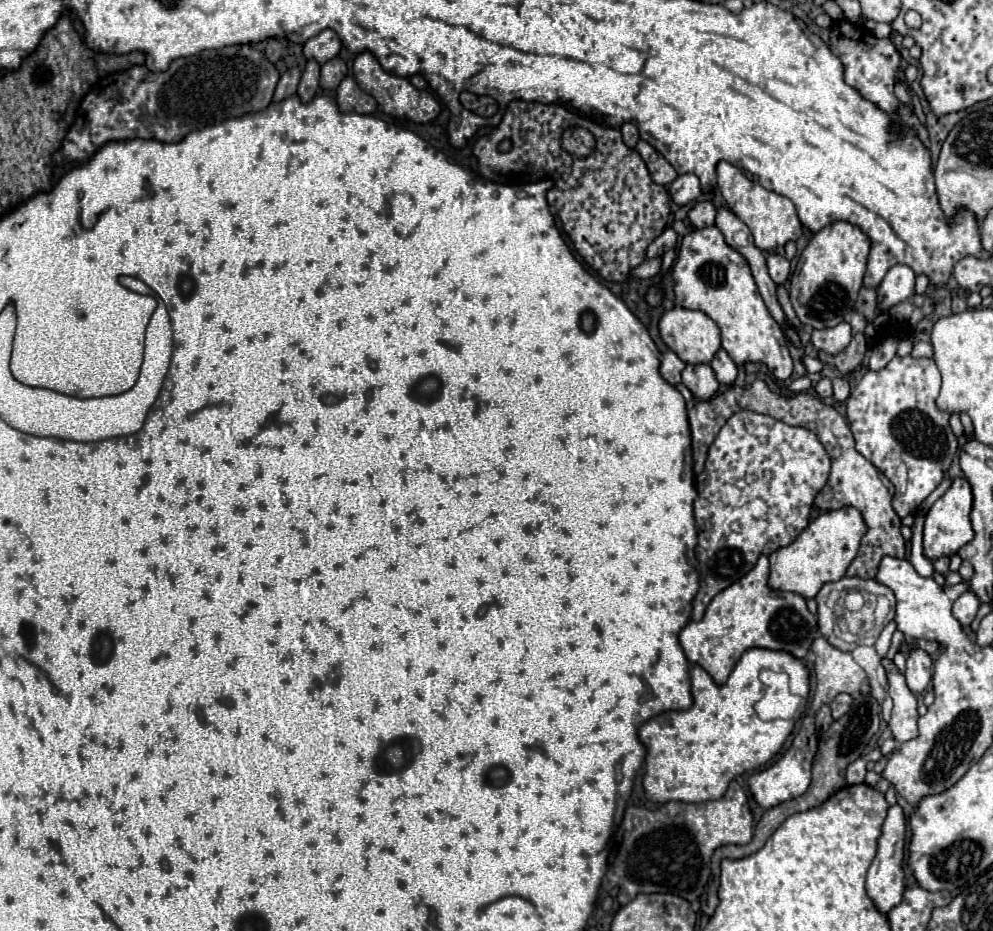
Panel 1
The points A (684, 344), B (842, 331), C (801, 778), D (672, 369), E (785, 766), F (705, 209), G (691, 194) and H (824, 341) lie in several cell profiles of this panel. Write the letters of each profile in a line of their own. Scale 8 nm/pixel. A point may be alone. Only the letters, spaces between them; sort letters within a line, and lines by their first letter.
A
B H
C E
D
F
G

